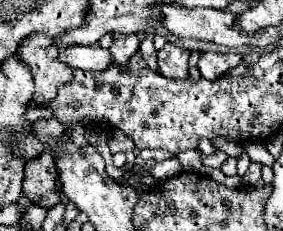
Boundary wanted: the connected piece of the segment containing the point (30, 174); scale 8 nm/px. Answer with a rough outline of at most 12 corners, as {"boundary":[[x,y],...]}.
{"boundary":[[50,151],[24,167],[22,191],[54,207],[56,167]]}

